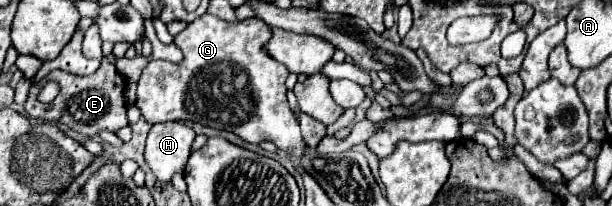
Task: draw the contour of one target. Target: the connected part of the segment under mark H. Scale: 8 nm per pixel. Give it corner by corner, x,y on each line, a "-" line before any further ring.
162,122
150,128
144,158
158,180
170,182
172,174
184,172
196,132
182,122

